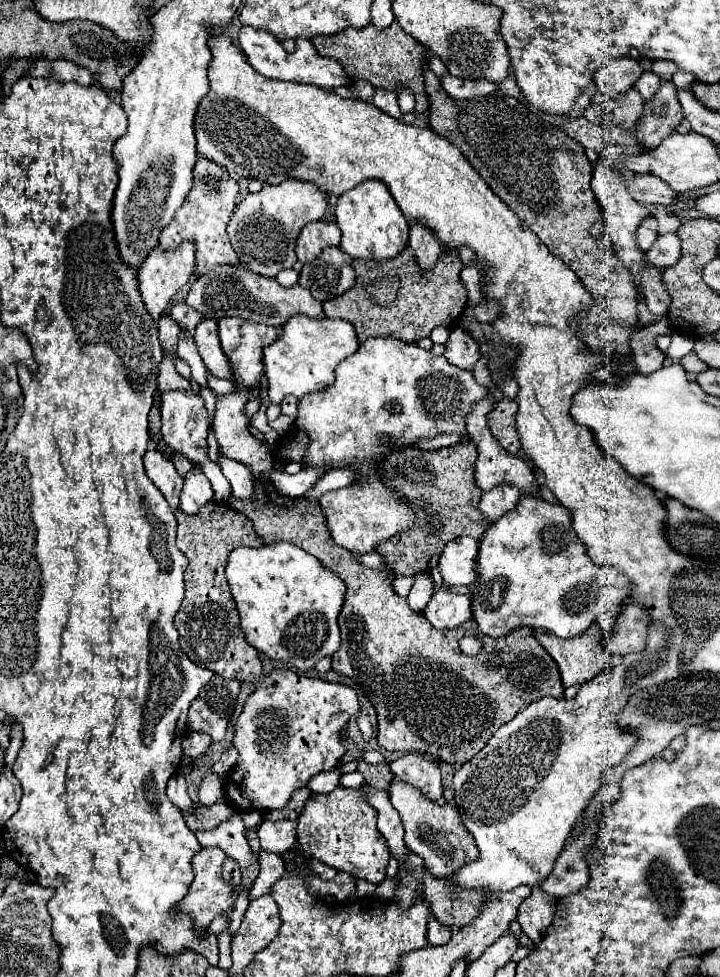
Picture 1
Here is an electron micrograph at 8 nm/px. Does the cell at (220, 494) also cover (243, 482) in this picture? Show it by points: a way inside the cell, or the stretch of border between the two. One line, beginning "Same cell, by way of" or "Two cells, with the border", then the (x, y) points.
Two cells, with the border (217, 462), (219, 464), (219, 467), (221, 468), (221, 471), (223, 472), (223, 475), (227, 477), (229, 483), (231, 484), (232, 494)

